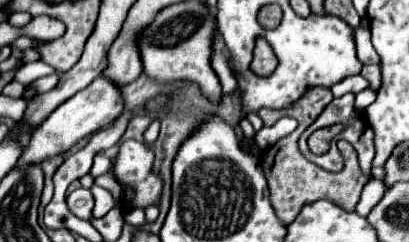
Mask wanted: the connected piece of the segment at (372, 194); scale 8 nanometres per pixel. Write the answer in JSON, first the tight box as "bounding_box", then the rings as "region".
{"bounding_box":[355,177,384,217],"region":[[[372,177],[372,179],[366,183],[366,187],[362,189],[360,201],[358,201],[358,205],[356,205],[355,208],[356,213],[362,215],[362,217],[366,217],[366,215],[370,213],[370,209],[382,199],[382,195],[384,195],[384,181]]]}

